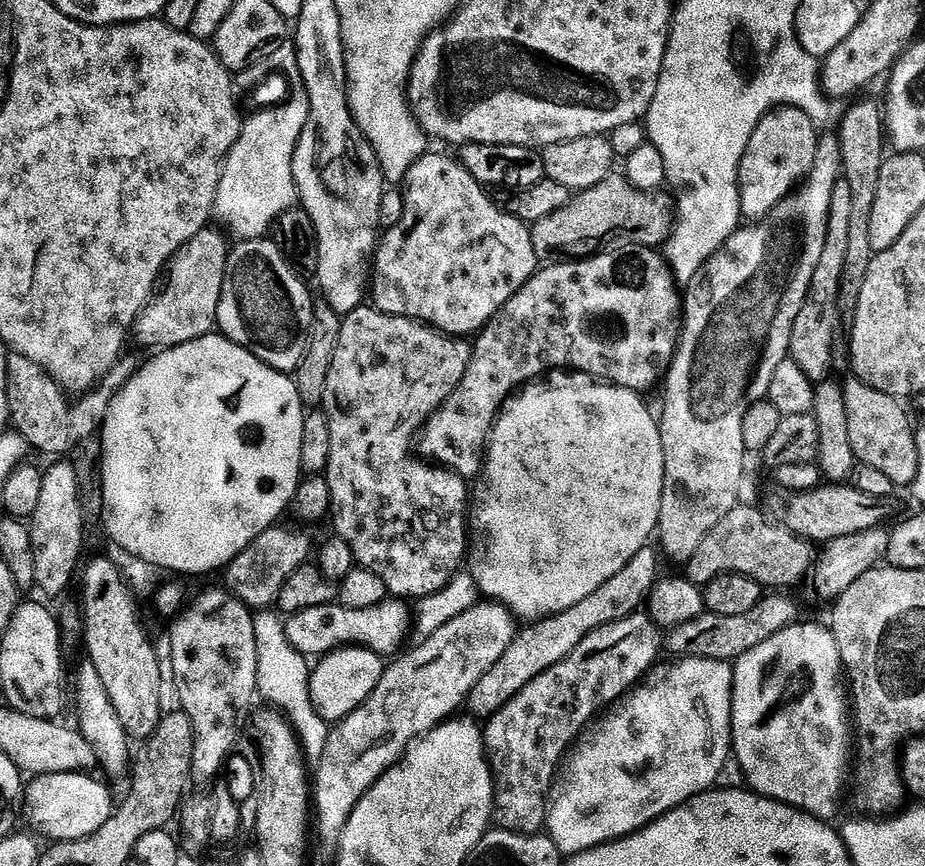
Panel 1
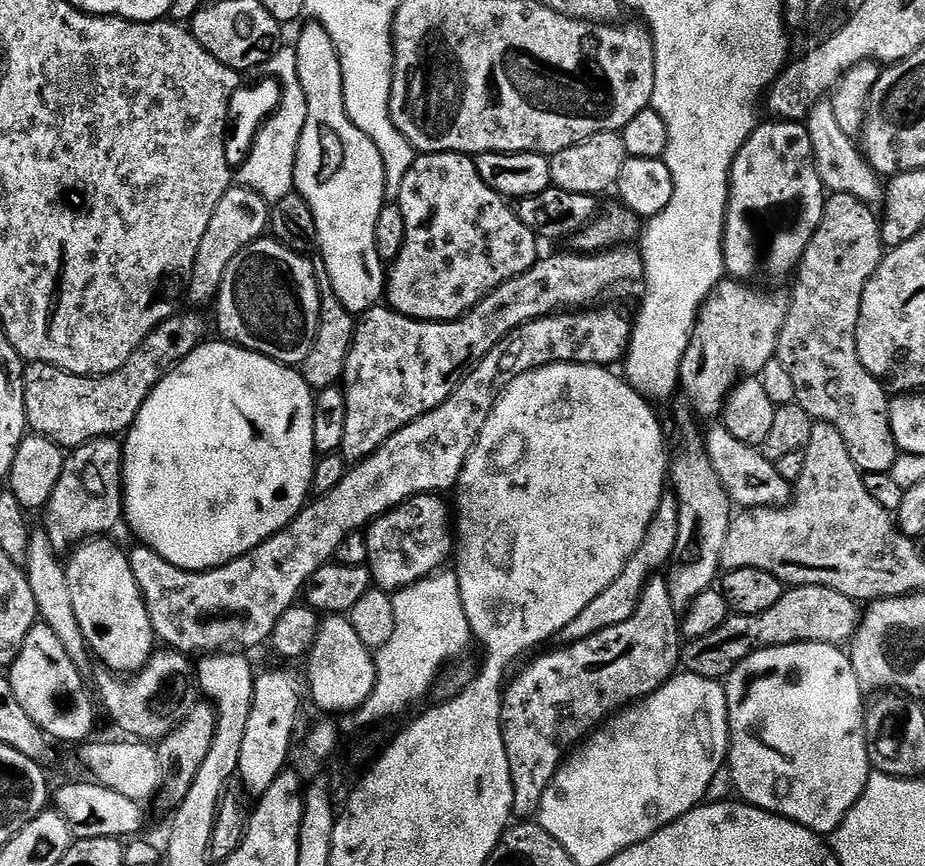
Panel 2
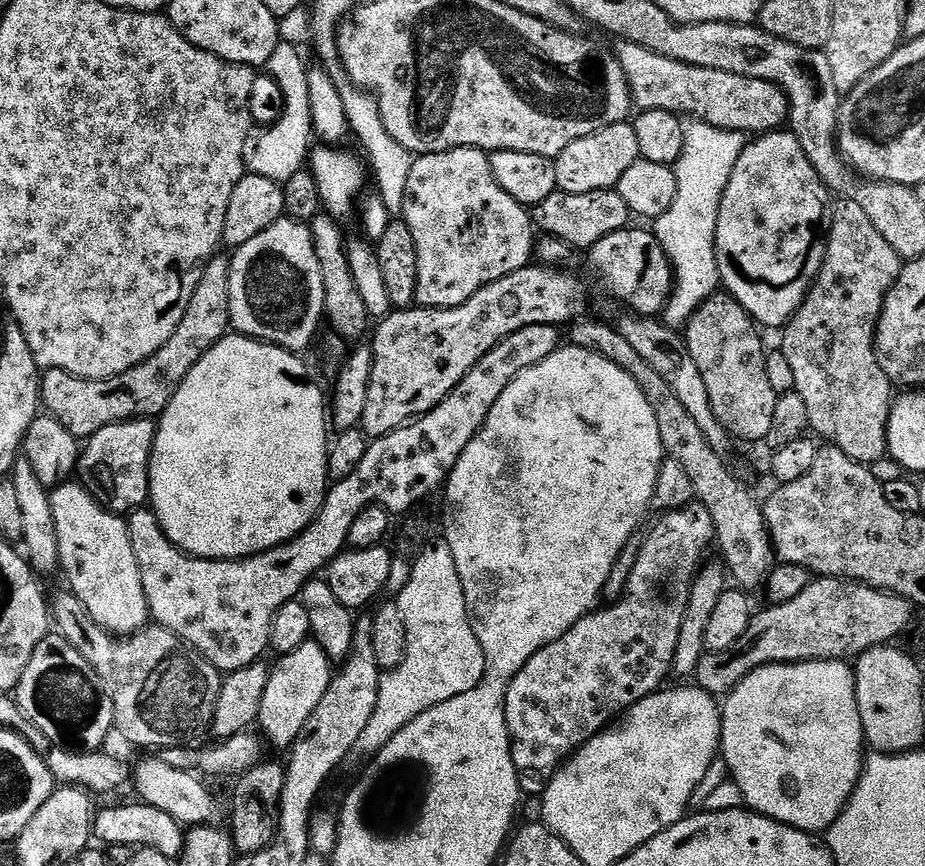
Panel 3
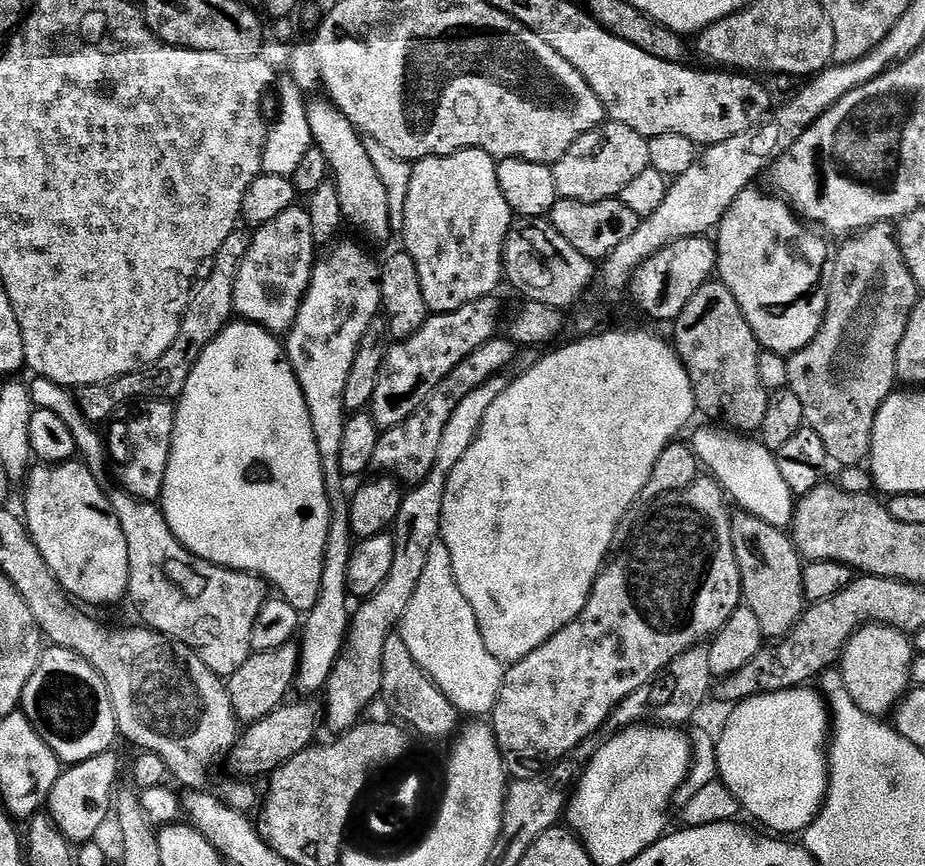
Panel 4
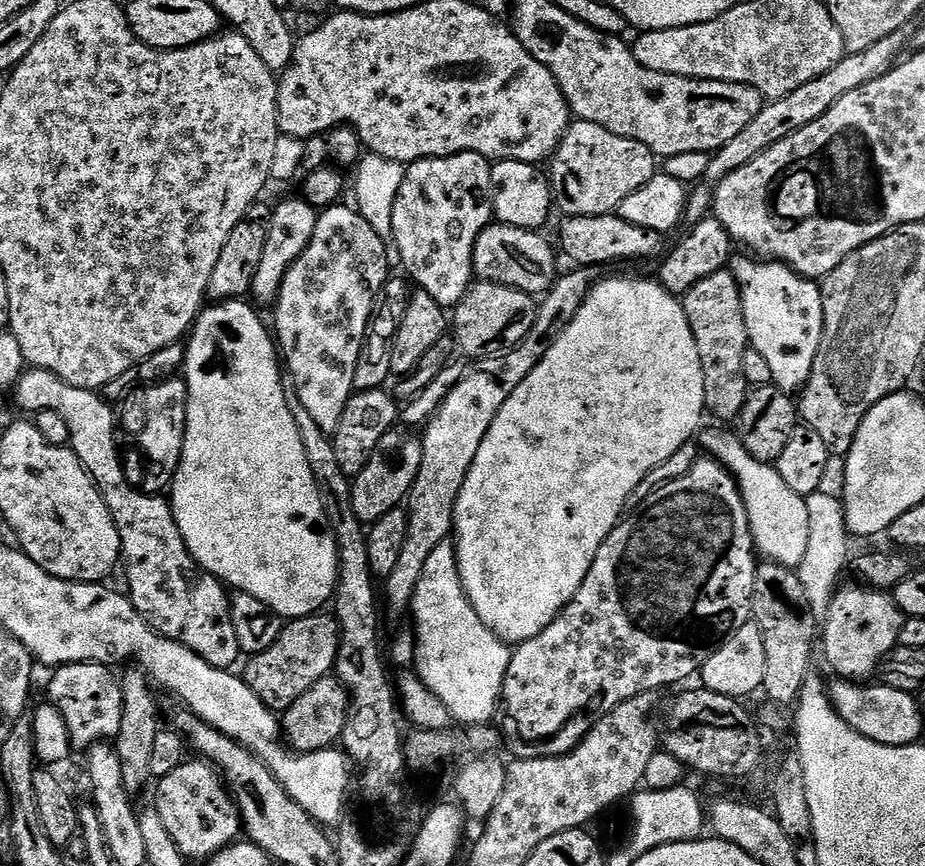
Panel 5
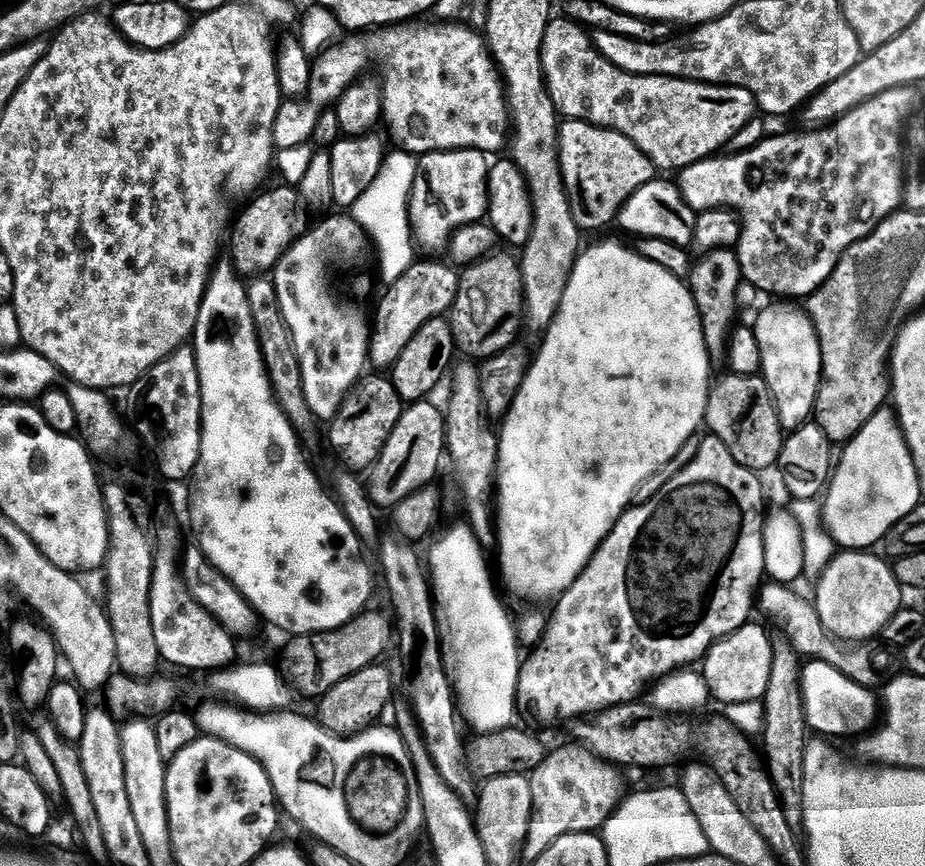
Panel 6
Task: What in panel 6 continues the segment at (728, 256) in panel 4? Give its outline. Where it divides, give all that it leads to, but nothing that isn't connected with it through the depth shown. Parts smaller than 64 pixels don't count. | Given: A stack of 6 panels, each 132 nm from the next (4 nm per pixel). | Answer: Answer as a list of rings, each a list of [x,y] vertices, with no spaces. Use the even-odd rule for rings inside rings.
[[[768,302],[756,316],[754,331],[758,338],[758,350],[762,354],[760,372],[768,384],[768,390],[780,415],[785,430],[801,428],[809,423],[816,410],[816,398],[822,374],[822,350],[816,327],[807,311],[796,302]]]

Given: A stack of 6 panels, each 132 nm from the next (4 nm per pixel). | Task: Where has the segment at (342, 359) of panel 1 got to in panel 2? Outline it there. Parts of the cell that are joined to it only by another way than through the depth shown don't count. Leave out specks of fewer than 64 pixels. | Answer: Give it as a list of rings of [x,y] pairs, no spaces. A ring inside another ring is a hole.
[[[617,246],[604,252],[581,254],[568,250],[565,256],[548,256],[537,259],[528,272],[507,280],[476,304],[472,311],[465,312],[456,320],[433,322],[415,320],[401,312],[394,312],[387,306],[377,306],[363,313],[357,319],[356,333],[350,346],[350,354],[344,367],[344,401],[346,402],[346,434],[342,438],[340,452],[345,461],[359,462],[383,448],[384,444],[398,430],[410,422],[434,411],[464,381],[464,377],[480,363],[487,352],[494,350],[515,328],[540,320],[561,310],[584,310],[595,305],[607,292],[623,284],[636,284],[645,279],[644,257],[632,246]],[[436,494],[415,496],[399,504],[384,516],[377,516],[366,528],[368,544],[368,559],[366,567],[372,574],[373,585],[383,588],[391,594],[400,591],[401,588],[409,588],[411,584],[426,579],[443,569],[444,564],[449,563],[454,552],[454,524],[450,519],[450,508],[443,504],[441,497]]]

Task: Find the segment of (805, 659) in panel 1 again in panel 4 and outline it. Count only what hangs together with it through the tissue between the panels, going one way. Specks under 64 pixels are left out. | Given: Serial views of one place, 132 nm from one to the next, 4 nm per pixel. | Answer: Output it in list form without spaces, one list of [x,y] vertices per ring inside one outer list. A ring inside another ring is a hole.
[[[812,686],[799,688],[787,688],[781,692],[767,692],[761,696],[752,696],[748,700],[741,700],[731,709],[732,717],[724,728],[724,733],[718,736],[716,741],[718,780],[730,790],[745,813],[747,811],[760,824],[765,824],[765,829],[776,834],[788,834],[784,832],[796,832],[802,834],[816,820],[824,799],[828,797],[828,749],[830,747],[830,709],[821,693]]]

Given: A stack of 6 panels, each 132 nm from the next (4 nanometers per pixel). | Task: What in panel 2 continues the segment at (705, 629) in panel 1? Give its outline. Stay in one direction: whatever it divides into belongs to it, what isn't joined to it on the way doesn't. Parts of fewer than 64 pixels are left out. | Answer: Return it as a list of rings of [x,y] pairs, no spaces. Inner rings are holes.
[[[792,586],[785,591],[784,597],[776,606],[770,606],[760,616],[729,615],[728,620],[712,634],[706,634],[697,640],[689,640],[682,648],[683,671],[693,672],[702,678],[723,681],[731,674],[747,656],[754,654],[759,648],[773,648],[787,644],[835,644],[844,646],[851,641],[859,628],[862,612],[859,612],[857,601],[846,598],[846,594],[838,594],[838,590],[830,590],[826,586]]]

